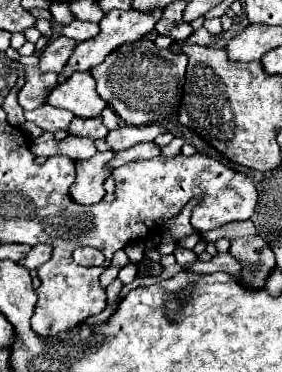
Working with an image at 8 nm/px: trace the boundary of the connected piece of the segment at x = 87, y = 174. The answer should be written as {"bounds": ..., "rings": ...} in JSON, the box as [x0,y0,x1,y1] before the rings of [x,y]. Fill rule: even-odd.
{"bounds":[68,151,114,205],"rings":[[[106,151],[106,153],[96,153],[94,157],[84,161],[76,161],[76,179],[68,189],[70,199],[74,203],[94,205],[102,201],[106,191],[100,189],[104,179],[110,175],[106,173],[106,161],[110,161],[112,155],[114,155],[112,151]]]}

